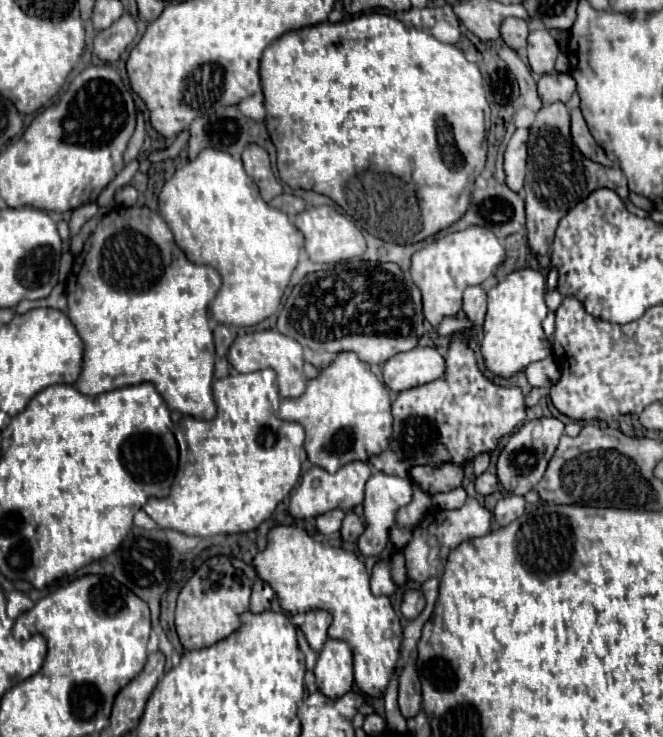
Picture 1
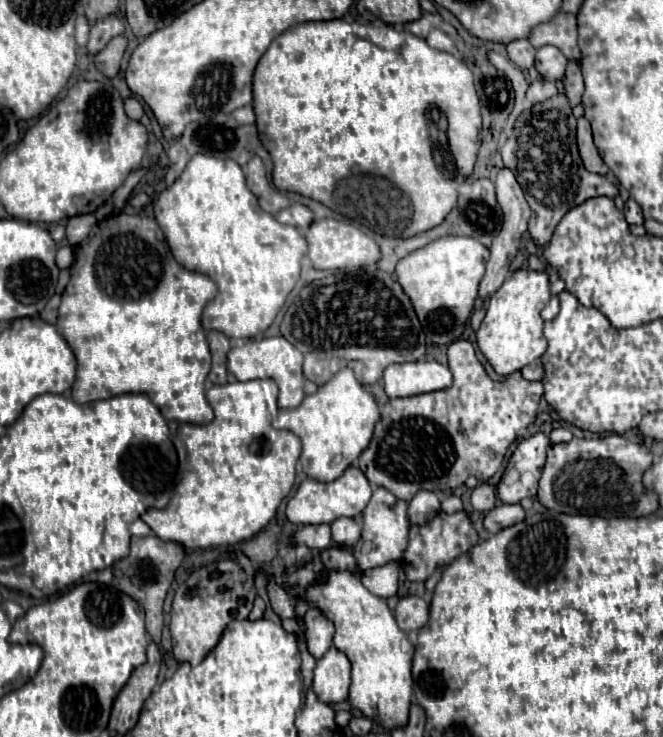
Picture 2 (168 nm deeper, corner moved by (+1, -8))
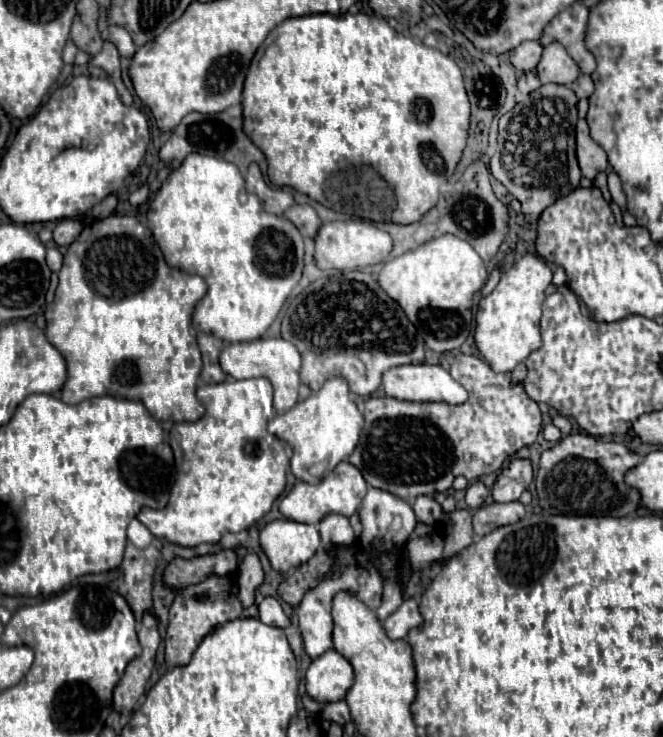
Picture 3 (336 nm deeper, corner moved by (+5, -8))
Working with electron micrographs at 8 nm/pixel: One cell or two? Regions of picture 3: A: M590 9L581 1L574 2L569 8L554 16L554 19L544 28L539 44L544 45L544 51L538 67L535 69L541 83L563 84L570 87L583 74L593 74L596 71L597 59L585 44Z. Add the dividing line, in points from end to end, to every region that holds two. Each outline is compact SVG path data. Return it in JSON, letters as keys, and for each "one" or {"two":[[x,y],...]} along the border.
{"A":{"two":[[544,46],[547,43],[558,41],[577,63],[581,72]]}}

